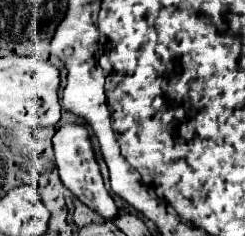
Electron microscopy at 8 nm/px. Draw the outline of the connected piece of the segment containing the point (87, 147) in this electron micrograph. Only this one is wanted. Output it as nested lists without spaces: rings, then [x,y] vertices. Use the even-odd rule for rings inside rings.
[[[69,123],[69,125],[59,127],[53,135],[53,149],[55,149],[55,165],[59,169],[59,177],[61,177],[63,185],[75,197],[79,197],[81,203],[85,203],[87,207],[91,207],[93,211],[97,211],[105,219],[109,219],[109,217],[115,219],[119,209],[117,209],[113,197],[109,195],[109,191],[103,185],[103,177],[101,177],[101,171],[99,171],[99,163],[95,159],[95,151],[93,151],[87,127],[79,125],[79,123]]]

